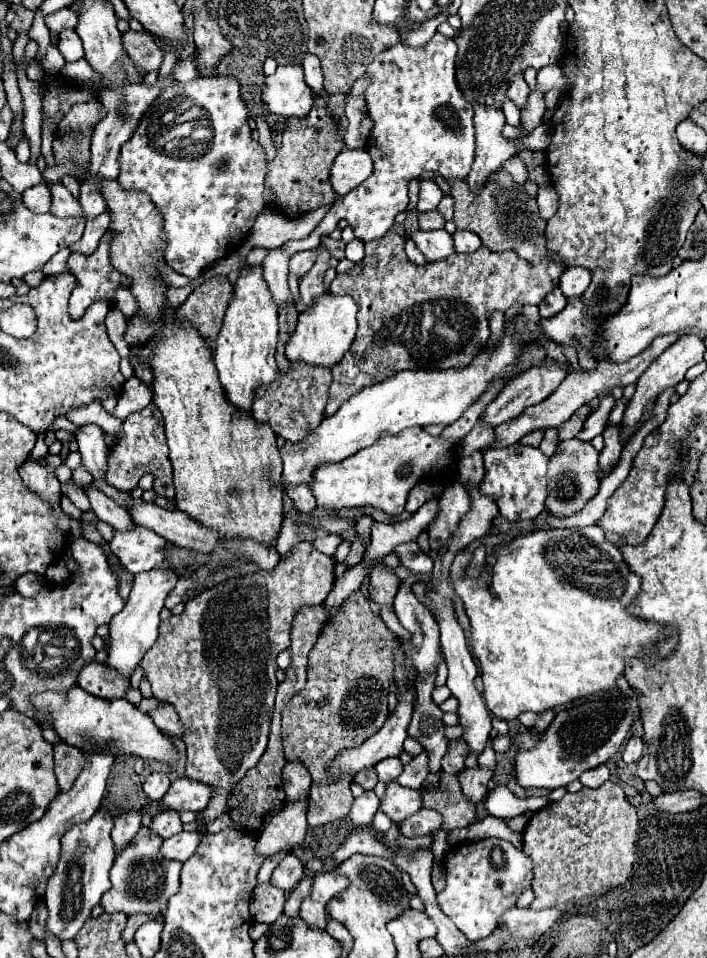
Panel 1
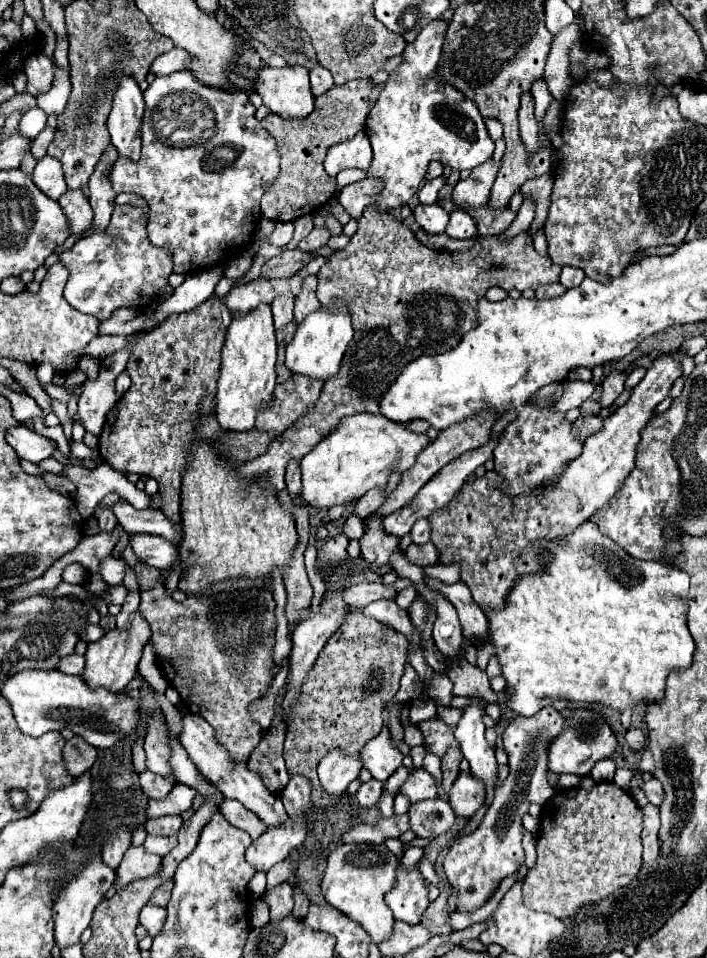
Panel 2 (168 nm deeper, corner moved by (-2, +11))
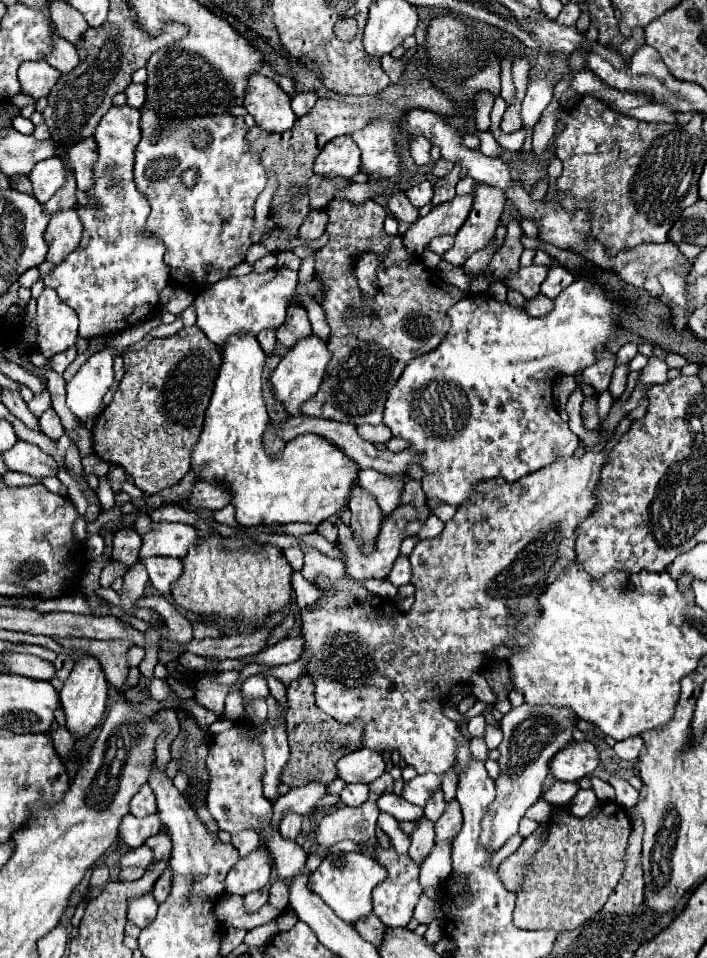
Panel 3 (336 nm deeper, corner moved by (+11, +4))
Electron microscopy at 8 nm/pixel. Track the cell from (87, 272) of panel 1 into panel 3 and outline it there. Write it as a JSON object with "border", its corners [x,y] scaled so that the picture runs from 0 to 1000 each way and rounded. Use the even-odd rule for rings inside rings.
{"border":[[[181,110],[156,112],[153,118],[141,124],[136,139],[133,139],[139,160],[141,160],[139,168],[133,170],[136,191],[133,191],[130,199],[124,199],[124,204],[133,206],[141,216],[139,218],[124,218],[124,216],[110,218],[113,231],[119,235],[113,254],[110,254],[107,262],[102,262],[91,270],[91,275],[79,277],[76,283],[62,289],[62,297],[74,300],[82,306],[82,310],[107,325],[107,329],[113,333],[113,352],[119,352],[119,354],[150,352],[156,348],[175,346],[175,343],[209,333],[212,331],[209,327],[218,327],[223,323],[223,306],[240,293],[238,277],[229,270],[232,254],[226,254],[223,249],[201,247],[207,229],[212,224],[212,216],[209,216],[209,208],[204,208],[204,204],[195,199],[190,185],[187,185],[190,156],[198,147],[195,126],[198,126],[198,116],[187,114]]]}

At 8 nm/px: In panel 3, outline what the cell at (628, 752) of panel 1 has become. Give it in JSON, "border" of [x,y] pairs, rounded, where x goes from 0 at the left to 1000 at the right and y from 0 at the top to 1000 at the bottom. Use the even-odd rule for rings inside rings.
{"border":[[[888,769],[883,773],[874,773],[868,778],[868,784],[877,792],[885,792],[885,794],[900,794],[902,788],[905,788],[905,782],[908,782],[911,773],[905,769]]]}

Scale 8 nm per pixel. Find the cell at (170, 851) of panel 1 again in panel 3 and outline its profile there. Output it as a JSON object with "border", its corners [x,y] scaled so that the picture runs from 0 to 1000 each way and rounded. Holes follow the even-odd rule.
{"border":[[[198,882],[192,886],[184,886],[170,897],[170,903],[173,905],[201,905],[201,907],[207,907],[212,901],[215,901],[215,888],[209,888],[207,882]]]}

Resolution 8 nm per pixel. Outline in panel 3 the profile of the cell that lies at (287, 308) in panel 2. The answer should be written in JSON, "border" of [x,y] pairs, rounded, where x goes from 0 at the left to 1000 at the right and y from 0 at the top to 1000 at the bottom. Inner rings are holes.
{"border":[[[373,343],[373,346],[368,346],[368,350],[362,354],[365,354],[368,362],[373,364],[373,368],[382,368],[390,360],[390,343]]]}

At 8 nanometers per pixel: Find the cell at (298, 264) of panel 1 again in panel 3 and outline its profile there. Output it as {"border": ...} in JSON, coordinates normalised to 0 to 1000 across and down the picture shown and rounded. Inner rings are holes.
{"border":[[[438,220],[438,224],[433,227],[433,231],[430,231],[427,237],[424,237],[424,245],[421,245],[421,249],[433,252],[433,254],[450,249],[450,247],[458,243],[461,233],[464,233],[464,224],[461,224],[461,220]]]}

